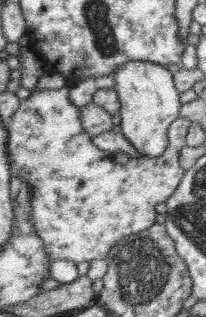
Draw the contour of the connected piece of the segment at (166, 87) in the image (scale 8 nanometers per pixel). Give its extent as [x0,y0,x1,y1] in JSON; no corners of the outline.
[114,61,180,157]

